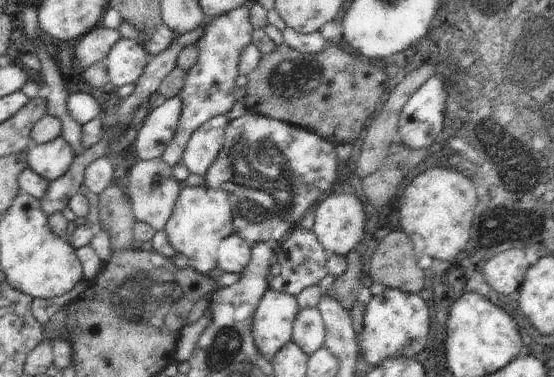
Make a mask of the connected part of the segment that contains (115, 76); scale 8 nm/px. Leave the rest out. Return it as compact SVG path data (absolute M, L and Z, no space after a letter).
M121 37L106 58L110 86L120 89L129 83L135 84L144 73L149 59L139 42Z

